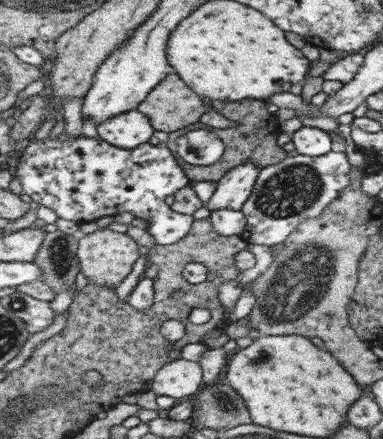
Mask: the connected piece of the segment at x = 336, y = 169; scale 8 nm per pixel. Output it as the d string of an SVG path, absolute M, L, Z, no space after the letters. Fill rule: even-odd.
M331 150L319 157L298 154L261 169L255 189L243 205L248 229L242 238L248 244L267 247L287 242L287 237L303 221L323 215L333 199L351 185L351 167L347 153Z

